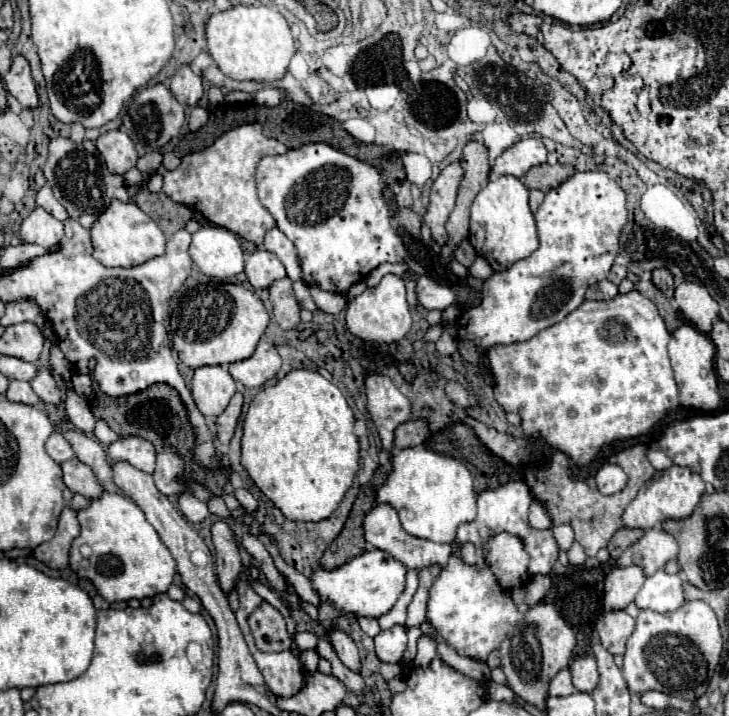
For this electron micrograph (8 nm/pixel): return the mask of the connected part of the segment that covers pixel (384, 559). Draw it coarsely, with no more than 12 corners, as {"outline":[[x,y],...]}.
{"outline":[[370,550],[312,588],[338,610],[378,618],[406,588],[408,568]]}

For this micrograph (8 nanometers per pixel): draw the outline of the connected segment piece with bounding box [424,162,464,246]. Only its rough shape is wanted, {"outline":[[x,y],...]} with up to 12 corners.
{"outline":[[460,162],[448,164],[432,184],[426,224],[446,244],[446,220],[464,176]]}

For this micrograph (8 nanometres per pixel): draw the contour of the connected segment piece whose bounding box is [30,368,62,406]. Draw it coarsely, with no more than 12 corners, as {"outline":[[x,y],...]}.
{"outline":[[46,368],[38,370],[32,384],[46,404],[60,404],[62,392]]}

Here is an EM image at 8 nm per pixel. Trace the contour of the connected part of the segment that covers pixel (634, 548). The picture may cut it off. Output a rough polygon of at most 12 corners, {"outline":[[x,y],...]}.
{"outline":[[650,528],[618,558],[648,576],[678,556],[678,542]]}

